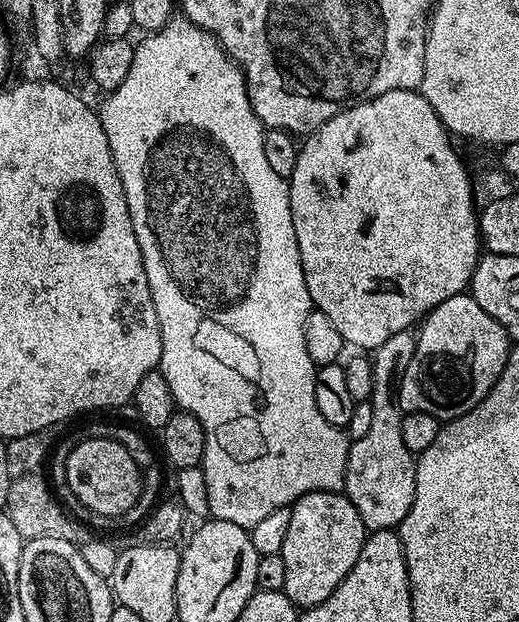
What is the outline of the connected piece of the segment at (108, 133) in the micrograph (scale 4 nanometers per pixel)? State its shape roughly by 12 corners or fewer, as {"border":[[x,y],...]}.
{"border":[[182,16],[97,113],[211,518],[344,489],[288,179]]}

